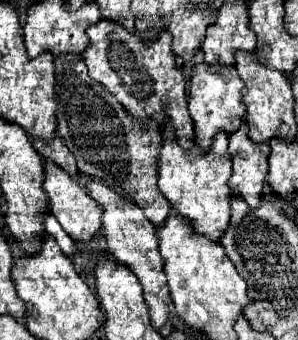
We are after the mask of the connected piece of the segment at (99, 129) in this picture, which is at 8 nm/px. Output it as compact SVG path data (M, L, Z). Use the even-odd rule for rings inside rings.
M60 55L54 59L56 67L56 103L58 103L58 133L64 139L66 147L72 151L72 155L78 161L80 173L94 177L98 181L106 181L114 189L122 189L126 197L136 201L138 207L144 209L146 217L156 225L162 227L170 215L170 203L162 197L158 191L158 171L156 171L156 159L160 153L160 143L162 143L162 133L156 129L156 123L148 123L146 127L138 125L136 119L132 119L126 109L96 81L90 79L88 69L84 61L80 61L76 55Z

